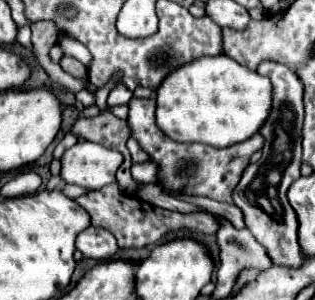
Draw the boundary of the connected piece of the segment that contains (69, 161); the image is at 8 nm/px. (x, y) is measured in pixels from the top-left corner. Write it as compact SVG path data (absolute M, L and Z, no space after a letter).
M77 142L69 150L65 150L65 154L61 156L61 178L67 184L77 184L77 186L85 186L91 190L99 190L115 182L115 172L121 166L121 162L123 162L123 156L117 154L115 150L107 150L93 142Z

